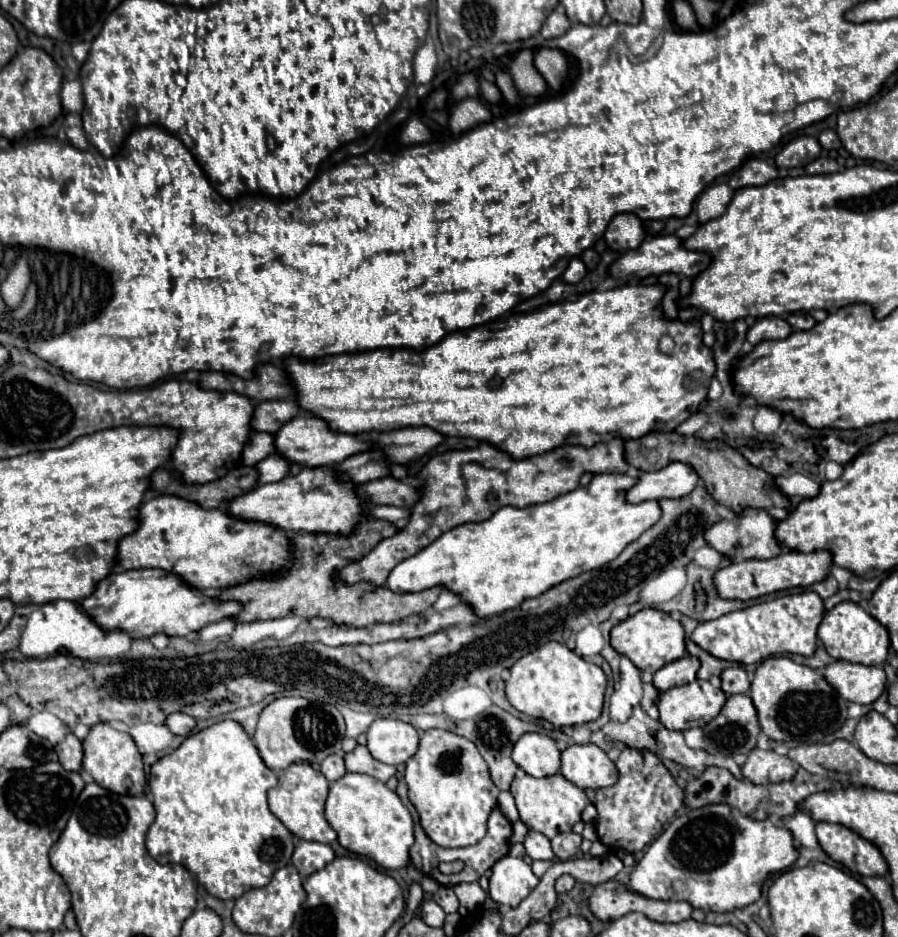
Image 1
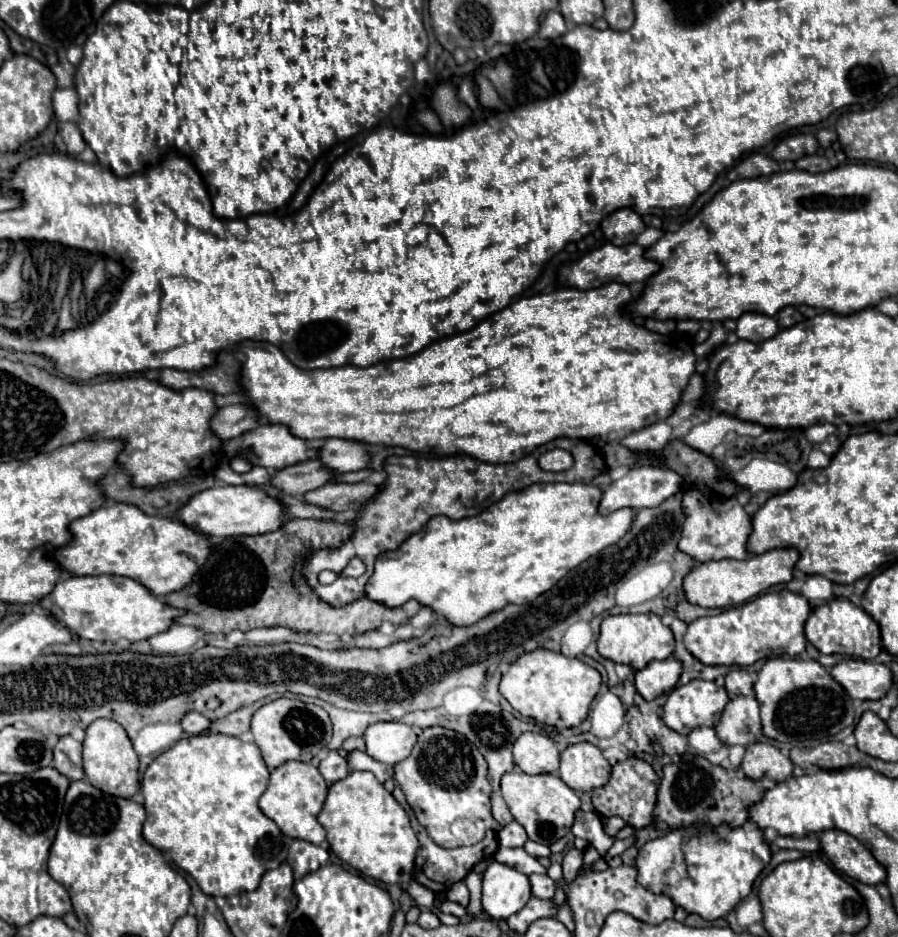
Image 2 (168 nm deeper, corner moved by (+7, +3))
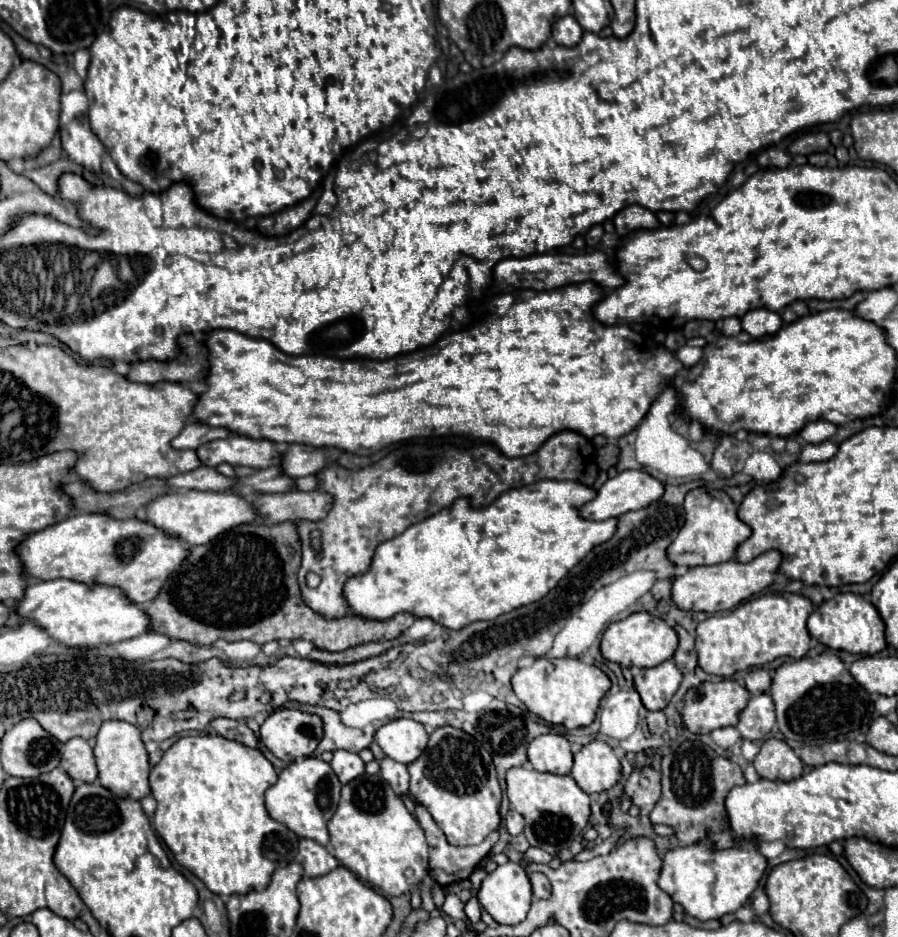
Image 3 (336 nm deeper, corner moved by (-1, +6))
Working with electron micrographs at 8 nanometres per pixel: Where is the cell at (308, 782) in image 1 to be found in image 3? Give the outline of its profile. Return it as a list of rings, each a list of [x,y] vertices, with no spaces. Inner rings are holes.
[[[302,758],[286,766],[278,774],[278,782],[268,788],[266,792],[266,810],[268,814],[286,824],[296,836],[316,840],[318,844],[328,844],[328,820],[334,816],[340,800],[340,780],[332,772],[330,764],[326,764],[322,758]]]

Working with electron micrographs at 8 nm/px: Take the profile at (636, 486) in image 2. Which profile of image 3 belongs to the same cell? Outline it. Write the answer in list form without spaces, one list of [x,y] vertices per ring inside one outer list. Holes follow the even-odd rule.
[[[624,470],[624,472],[616,474],[614,478],[606,480],[606,482],[598,488],[596,496],[594,496],[590,502],[586,502],[584,506],[578,508],[578,514],[580,514],[580,518],[584,518],[584,520],[608,520],[608,518],[618,518],[618,516],[622,516],[622,514],[626,514],[626,512],[646,508],[650,502],[658,500],[662,494],[664,494],[664,484],[662,484],[658,478],[650,476],[650,474],[644,472],[644,470]]]

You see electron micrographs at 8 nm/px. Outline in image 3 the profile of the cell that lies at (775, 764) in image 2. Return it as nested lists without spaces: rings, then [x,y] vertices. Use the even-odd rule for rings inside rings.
[[[770,738],[754,758],[754,768],[766,780],[790,782],[802,774],[804,764],[784,740]]]

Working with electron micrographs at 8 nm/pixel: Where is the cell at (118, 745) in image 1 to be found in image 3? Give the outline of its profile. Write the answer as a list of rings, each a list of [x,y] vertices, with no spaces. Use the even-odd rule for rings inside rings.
[[[120,720],[104,722],[100,726],[98,736],[96,736],[94,756],[96,756],[96,762],[98,762],[98,780],[114,796],[142,800],[144,796],[150,794],[148,752],[144,748],[142,738],[140,738],[140,730],[134,724],[120,722]]]

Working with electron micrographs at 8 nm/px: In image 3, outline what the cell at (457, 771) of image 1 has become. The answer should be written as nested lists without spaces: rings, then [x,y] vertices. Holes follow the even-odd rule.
[[[452,726],[436,728],[422,756],[408,764],[410,796],[422,804],[454,846],[480,844],[492,830],[498,830],[502,790],[490,754],[464,730]]]

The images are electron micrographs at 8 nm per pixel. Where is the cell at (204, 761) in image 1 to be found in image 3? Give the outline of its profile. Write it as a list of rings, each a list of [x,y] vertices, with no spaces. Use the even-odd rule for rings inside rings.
[[[212,734],[178,738],[150,772],[152,796],[158,800],[154,828],[174,854],[176,862],[198,876],[210,892],[230,896],[264,890],[278,864],[286,866],[298,854],[296,836],[284,824],[272,820],[264,808],[264,792],[274,784],[276,770],[260,750]]]

